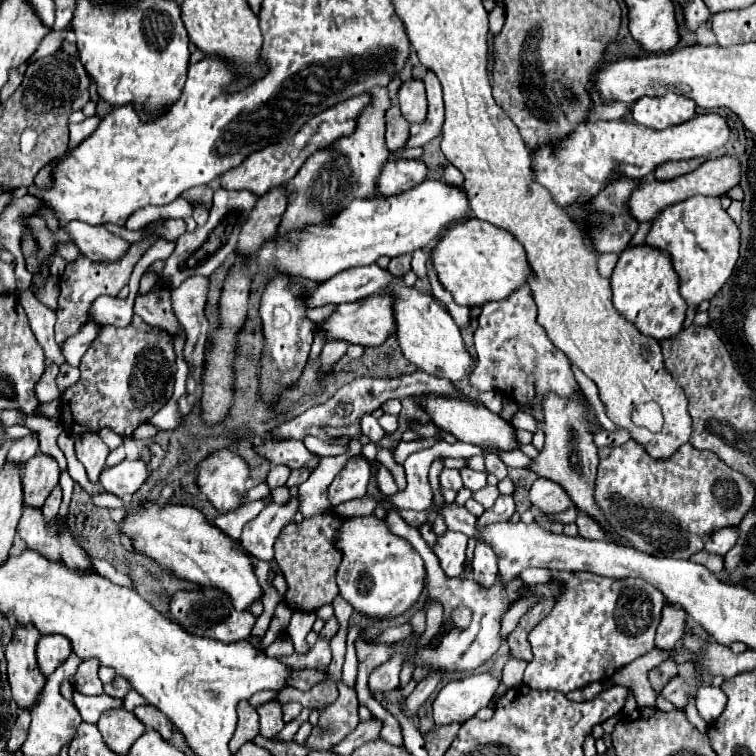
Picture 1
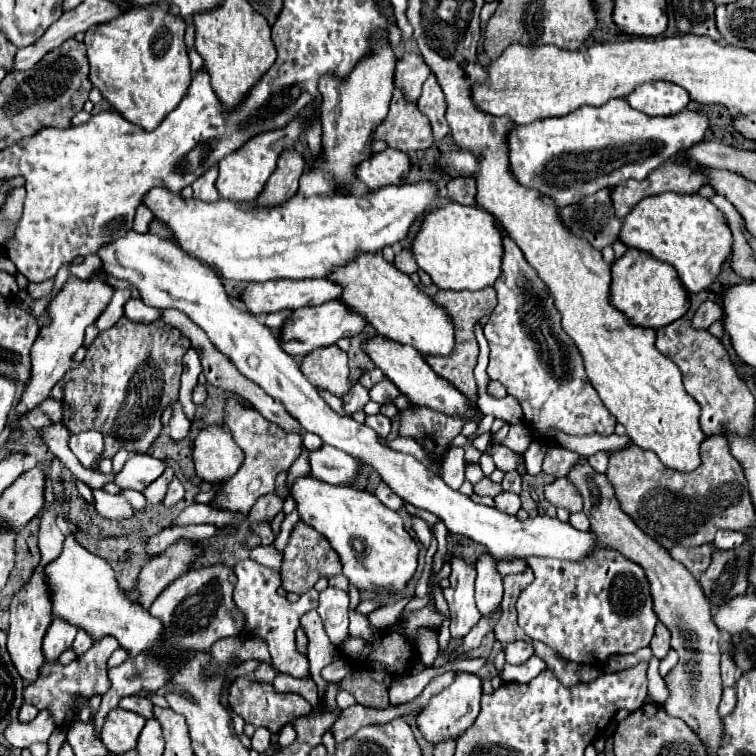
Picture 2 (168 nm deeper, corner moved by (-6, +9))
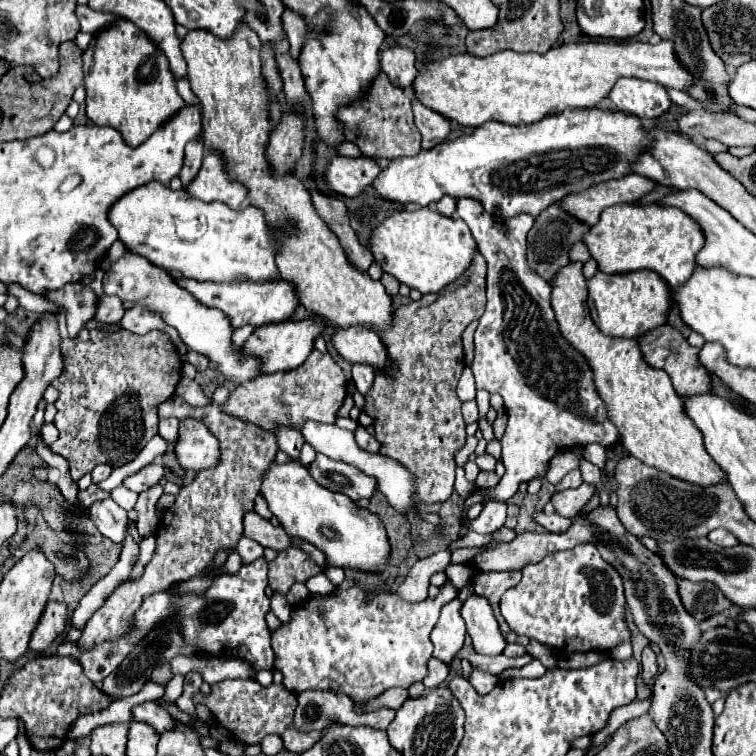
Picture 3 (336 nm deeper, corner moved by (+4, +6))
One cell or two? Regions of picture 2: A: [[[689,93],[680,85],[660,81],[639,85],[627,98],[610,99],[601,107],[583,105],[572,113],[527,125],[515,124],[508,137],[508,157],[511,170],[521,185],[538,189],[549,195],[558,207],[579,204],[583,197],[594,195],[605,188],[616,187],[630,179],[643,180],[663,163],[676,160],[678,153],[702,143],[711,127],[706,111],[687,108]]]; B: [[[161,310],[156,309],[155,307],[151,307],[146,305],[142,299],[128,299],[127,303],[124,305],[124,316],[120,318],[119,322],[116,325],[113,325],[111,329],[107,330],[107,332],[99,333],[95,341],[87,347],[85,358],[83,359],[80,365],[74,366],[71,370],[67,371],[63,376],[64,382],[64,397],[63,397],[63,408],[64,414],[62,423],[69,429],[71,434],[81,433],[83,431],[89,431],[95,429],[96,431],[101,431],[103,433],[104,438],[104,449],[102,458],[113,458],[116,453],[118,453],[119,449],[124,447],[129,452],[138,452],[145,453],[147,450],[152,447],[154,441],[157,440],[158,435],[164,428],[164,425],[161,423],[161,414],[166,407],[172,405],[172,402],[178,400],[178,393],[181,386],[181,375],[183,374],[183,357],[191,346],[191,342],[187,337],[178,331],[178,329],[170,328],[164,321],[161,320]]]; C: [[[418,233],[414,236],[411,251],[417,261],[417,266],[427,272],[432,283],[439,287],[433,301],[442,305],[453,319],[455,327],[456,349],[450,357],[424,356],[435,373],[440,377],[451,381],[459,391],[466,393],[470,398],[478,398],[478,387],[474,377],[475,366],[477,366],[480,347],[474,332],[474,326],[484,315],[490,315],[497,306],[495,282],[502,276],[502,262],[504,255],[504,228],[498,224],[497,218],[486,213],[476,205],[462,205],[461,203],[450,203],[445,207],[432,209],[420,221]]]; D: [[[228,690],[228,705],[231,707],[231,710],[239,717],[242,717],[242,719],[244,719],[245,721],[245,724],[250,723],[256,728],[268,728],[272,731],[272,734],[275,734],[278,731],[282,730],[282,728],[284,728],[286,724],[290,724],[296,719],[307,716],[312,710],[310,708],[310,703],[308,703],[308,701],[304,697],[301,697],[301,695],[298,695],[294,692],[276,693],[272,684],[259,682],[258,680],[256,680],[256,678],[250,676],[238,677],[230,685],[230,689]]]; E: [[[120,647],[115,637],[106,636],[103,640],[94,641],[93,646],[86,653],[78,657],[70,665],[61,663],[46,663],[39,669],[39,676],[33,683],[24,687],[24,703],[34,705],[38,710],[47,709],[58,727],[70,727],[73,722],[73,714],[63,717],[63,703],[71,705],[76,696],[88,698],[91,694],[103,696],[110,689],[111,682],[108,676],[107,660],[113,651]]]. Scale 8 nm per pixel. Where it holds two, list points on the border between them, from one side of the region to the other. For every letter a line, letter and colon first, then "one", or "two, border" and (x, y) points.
A: two, border (627, 98), (626, 100), (634, 108), (651, 116), (669, 115), (686, 108)
B: two, border (123, 316), (145, 323), (160, 318)
C: two, border (493, 287), (476, 290), (440, 290)
D: one
E: one

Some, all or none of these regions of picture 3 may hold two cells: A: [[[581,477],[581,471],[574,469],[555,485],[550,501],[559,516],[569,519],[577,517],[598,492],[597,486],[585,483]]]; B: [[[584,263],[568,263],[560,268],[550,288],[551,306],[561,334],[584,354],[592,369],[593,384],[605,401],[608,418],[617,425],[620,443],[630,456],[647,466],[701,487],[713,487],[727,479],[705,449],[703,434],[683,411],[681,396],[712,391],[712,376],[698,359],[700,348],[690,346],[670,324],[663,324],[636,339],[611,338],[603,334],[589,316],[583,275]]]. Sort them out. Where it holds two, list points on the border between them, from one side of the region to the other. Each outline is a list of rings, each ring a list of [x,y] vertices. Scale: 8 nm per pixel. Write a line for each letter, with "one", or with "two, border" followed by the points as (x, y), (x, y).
A: two, border (583, 482), (573, 488), (555, 491)
B: two, border (636, 339), (644, 361), (666, 373), (679, 397)

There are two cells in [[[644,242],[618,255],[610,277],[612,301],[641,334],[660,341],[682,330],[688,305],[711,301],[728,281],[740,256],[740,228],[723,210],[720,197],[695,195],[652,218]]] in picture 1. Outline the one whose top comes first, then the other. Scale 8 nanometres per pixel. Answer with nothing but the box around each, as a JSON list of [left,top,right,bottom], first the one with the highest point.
[[644,195,740,307],[610,243,688,341]]

